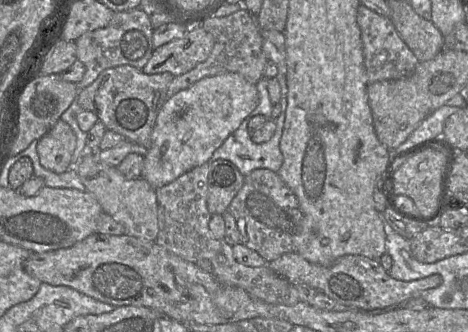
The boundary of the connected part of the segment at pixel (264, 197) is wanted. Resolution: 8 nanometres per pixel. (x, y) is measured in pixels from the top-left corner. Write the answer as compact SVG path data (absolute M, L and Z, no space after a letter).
M260 168L245 176L244 184L231 201L228 211L235 217L242 236L242 244L258 252L266 262L279 256L297 252L308 241L308 220L300 209L298 199L293 191L283 182L277 172Z

